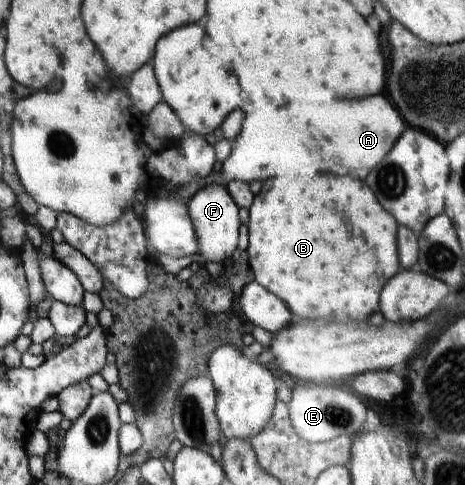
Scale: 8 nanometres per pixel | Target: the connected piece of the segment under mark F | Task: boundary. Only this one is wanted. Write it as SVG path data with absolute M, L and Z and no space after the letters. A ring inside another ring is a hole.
M210 184L200 188L186 203L189 216L193 220L194 229L197 232L197 253L195 259L200 267L205 266L209 261L217 264L224 264L225 259L232 256L238 245L238 204L229 193L226 186Z

